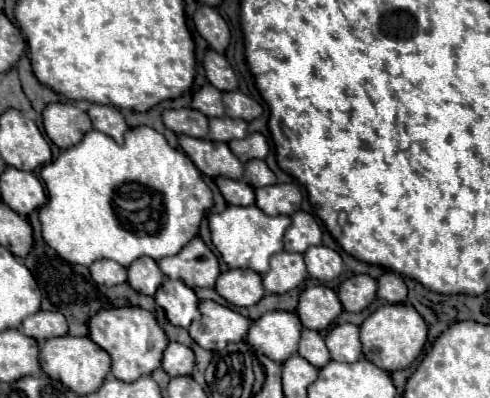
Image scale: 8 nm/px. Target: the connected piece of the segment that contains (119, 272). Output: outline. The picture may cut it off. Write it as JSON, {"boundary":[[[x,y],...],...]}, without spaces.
{"boundary":[[[102,259],[102,261],[92,263],[90,275],[96,283],[106,285],[106,287],[114,287],[114,285],[120,285],[126,281],[126,269],[110,259]]]}

